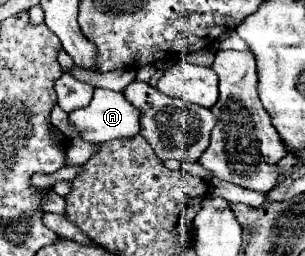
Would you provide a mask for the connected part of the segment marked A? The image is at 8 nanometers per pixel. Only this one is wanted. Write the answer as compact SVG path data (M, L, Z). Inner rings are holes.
M94 88L94 96L88 106L68 112L68 124L72 124L84 140L94 142L94 144L108 142L114 138L136 136L138 126L140 126L138 120L140 120L140 112L124 98L122 92L112 92L112 90L102 90L102 88Z

